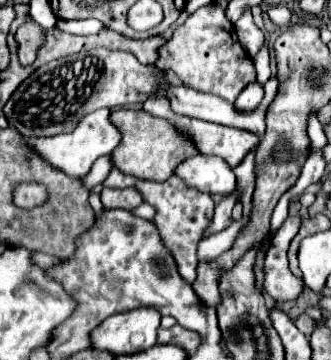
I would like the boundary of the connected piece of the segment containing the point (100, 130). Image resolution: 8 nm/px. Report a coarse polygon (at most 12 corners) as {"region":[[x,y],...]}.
{"region":[[109,110],[87,114],[73,132],[25,138],[55,170],[85,176],[121,142]]}

